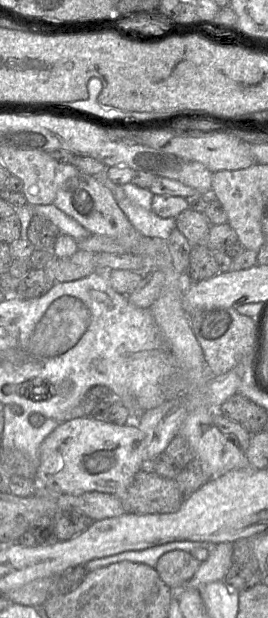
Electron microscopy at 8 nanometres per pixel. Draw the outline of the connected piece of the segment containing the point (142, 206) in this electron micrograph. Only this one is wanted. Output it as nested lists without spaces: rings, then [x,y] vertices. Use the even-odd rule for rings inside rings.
[[[106,168],[94,176],[111,191],[117,205],[139,234],[164,240],[169,238],[176,228],[176,218],[161,218],[151,210],[154,195],[149,189],[132,183],[115,184],[106,176]]]

